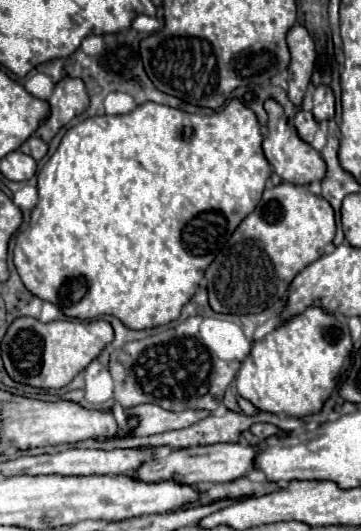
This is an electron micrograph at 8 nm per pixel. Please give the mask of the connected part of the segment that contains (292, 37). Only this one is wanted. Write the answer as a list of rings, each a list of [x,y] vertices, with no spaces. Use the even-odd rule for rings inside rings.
[[[295,24],[287,32],[287,44],[291,52],[291,62],[287,68],[287,94],[293,104],[301,104],[315,64],[315,44],[307,28],[301,24]]]

